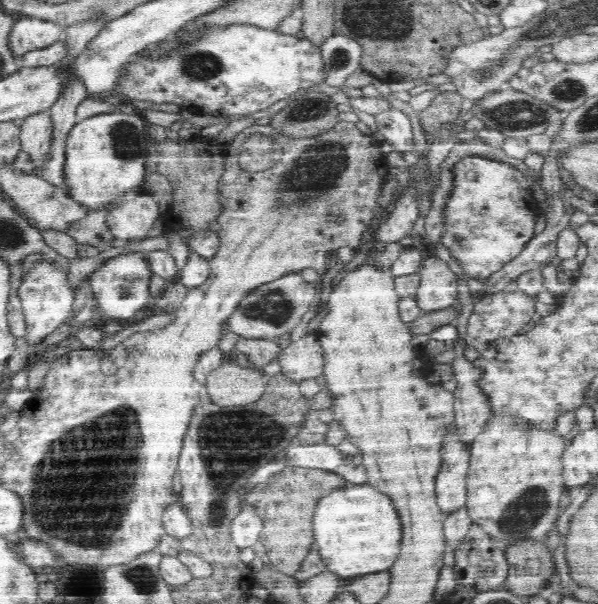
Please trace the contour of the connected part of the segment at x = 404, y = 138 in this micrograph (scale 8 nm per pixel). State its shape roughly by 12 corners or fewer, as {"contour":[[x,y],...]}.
{"contour":[[390,107],[375,114],[377,132],[401,156],[414,150],[412,120]]}

